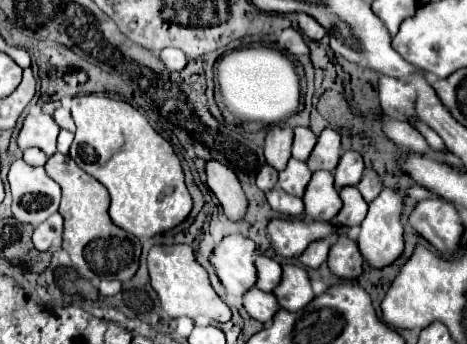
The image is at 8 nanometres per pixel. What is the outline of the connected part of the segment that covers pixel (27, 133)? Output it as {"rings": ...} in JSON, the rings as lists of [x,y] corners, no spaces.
{"rings":[[[28,114],[24,118],[24,126],[18,134],[18,146],[22,150],[36,146],[44,150],[48,156],[56,152],[56,138],[58,138],[60,126],[54,122],[48,114]]]}

